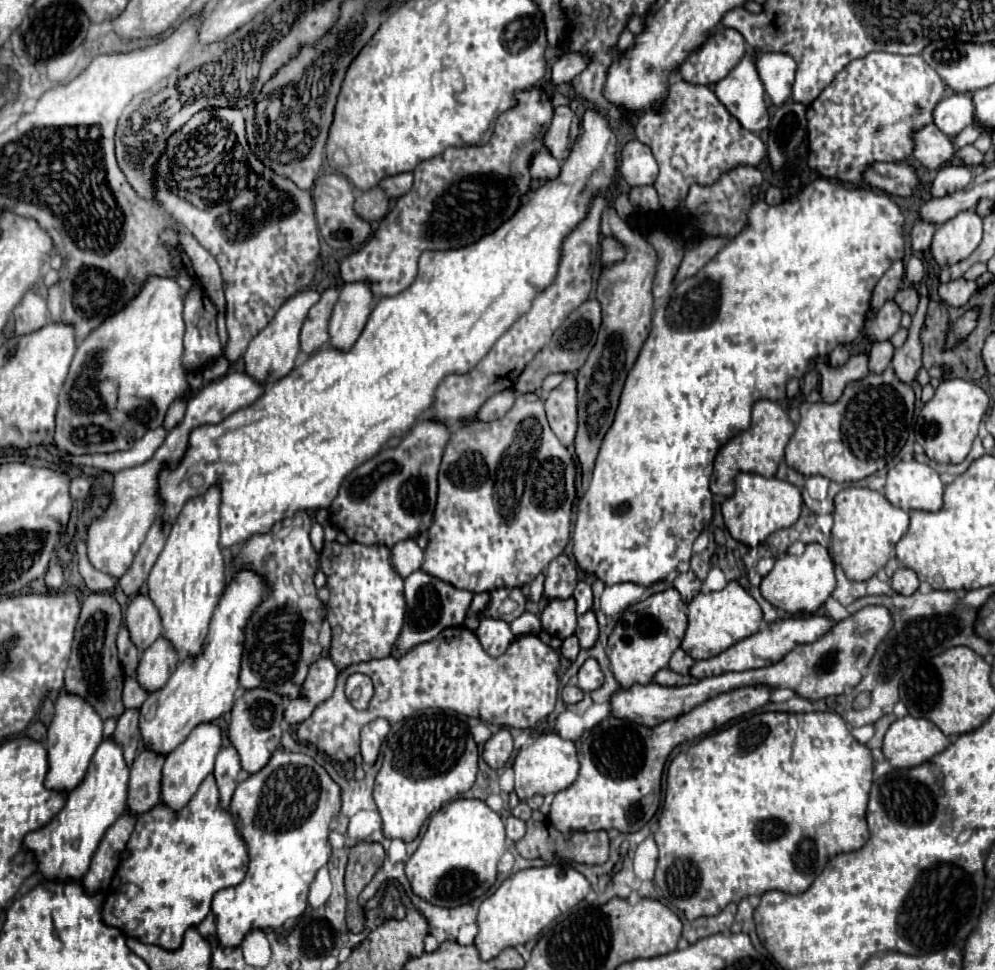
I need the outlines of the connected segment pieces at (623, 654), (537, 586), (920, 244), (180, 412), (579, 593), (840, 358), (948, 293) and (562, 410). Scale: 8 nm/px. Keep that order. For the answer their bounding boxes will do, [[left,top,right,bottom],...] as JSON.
[[607,588,687,688],[527,574,545,602],[911,222,937,252],[163,400,187,430],[573,582,593,616],[829,346,851,366],[939,278,979,308],[545,374,577,446]]

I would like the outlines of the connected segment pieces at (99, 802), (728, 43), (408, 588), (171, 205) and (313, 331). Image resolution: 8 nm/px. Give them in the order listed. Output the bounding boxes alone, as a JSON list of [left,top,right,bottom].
[[23,738,129,882],[679,28,745,84],[391,570,473,658],[157,108,319,362],[301,284,339,354]]

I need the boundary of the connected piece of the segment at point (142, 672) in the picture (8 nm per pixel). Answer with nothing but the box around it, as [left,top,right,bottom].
[137,636,179,692]

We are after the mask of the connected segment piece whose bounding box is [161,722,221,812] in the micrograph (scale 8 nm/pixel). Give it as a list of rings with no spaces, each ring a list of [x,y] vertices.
[[[201,724],[197,726],[183,744],[179,744],[163,764],[163,778],[161,778],[161,802],[169,806],[173,812],[185,808],[185,804],[193,798],[201,782],[213,772],[213,762],[217,752],[221,750],[221,730],[217,724]]]

